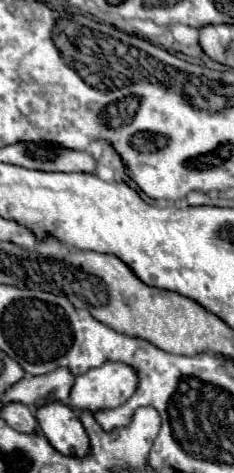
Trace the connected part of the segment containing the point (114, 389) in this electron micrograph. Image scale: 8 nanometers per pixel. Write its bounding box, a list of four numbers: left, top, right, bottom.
[68,363,138,411]

